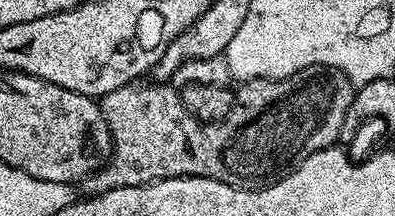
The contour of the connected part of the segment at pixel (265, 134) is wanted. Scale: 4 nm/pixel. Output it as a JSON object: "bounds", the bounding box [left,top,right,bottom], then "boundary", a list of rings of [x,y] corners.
{"bounds":[82,68,354,196],"boundary":[[[303,68],[294,74],[290,74],[286,78],[278,78],[277,80],[246,80],[237,87],[234,92],[232,101],[232,109],[224,116],[224,128],[220,128],[220,132],[208,132],[208,148],[204,148],[204,127],[201,125],[199,116],[192,115],[187,104],[180,100],[179,91],[164,82],[137,82],[127,84],[118,90],[114,90],[110,94],[106,94],[99,101],[102,114],[106,118],[108,128],[112,131],[112,156],[108,159],[104,167],[92,173],[91,176],[85,176],[82,181],[82,187],[85,193],[93,196],[100,196],[103,192],[109,192],[115,188],[133,188],[139,184],[153,184],[155,180],[169,180],[171,176],[197,176],[198,178],[210,178],[218,182],[226,182],[235,188],[263,188],[266,184],[274,184],[277,180],[281,180],[284,176],[289,176],[301,162],[306,158],[310,158],[310,154],[318,154],[318,150],[323,148],[331,148],[337,143],[336,139],[341,139],[344,131],[344,123],[346,122],[346,110],[350,110],[350,102],[352,101],[352,93],[354,85],[351,80],[342,72],[335,71],[330,68]]]}

